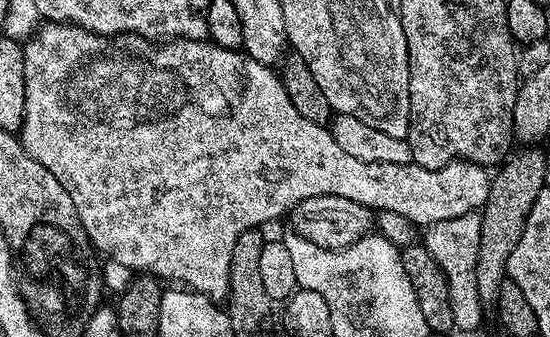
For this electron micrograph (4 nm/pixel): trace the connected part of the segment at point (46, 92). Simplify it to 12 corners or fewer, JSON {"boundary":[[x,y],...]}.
{"boundary":[[46,22],[29,156],[91,245],[215,302],[339,196],[425,226],[491,173],[360,162],[209,39]]}

